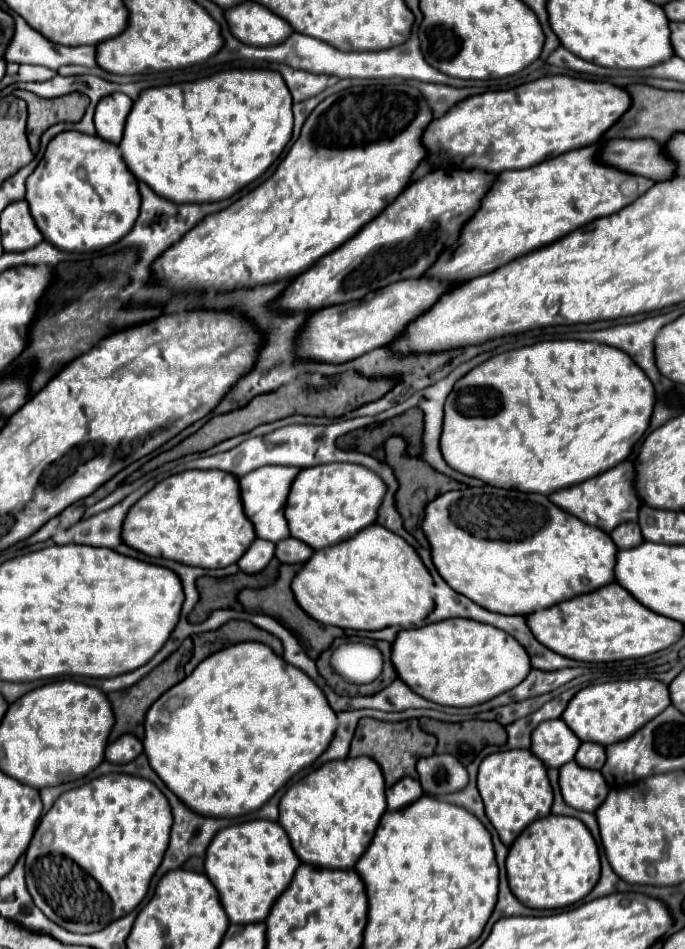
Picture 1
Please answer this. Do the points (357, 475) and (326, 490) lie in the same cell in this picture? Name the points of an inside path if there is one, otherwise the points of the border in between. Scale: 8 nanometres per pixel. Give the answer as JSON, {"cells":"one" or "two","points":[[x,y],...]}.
{"cells":"one","points":[[356,469],[345,473],[327,481]]}

